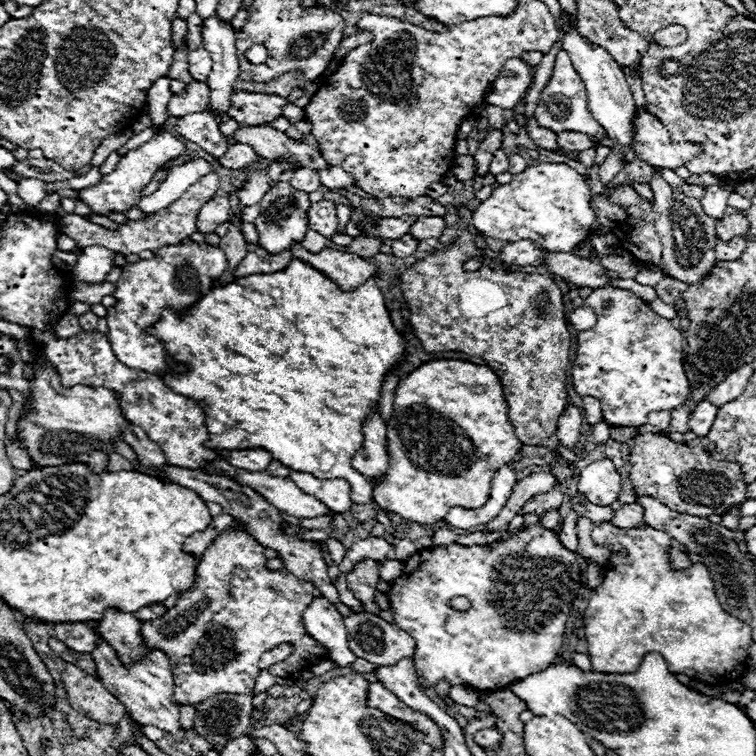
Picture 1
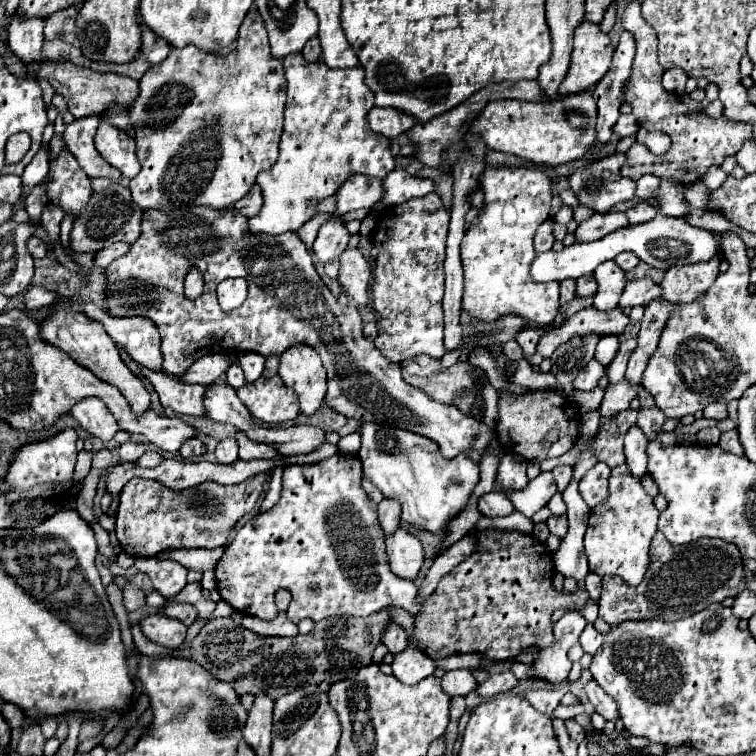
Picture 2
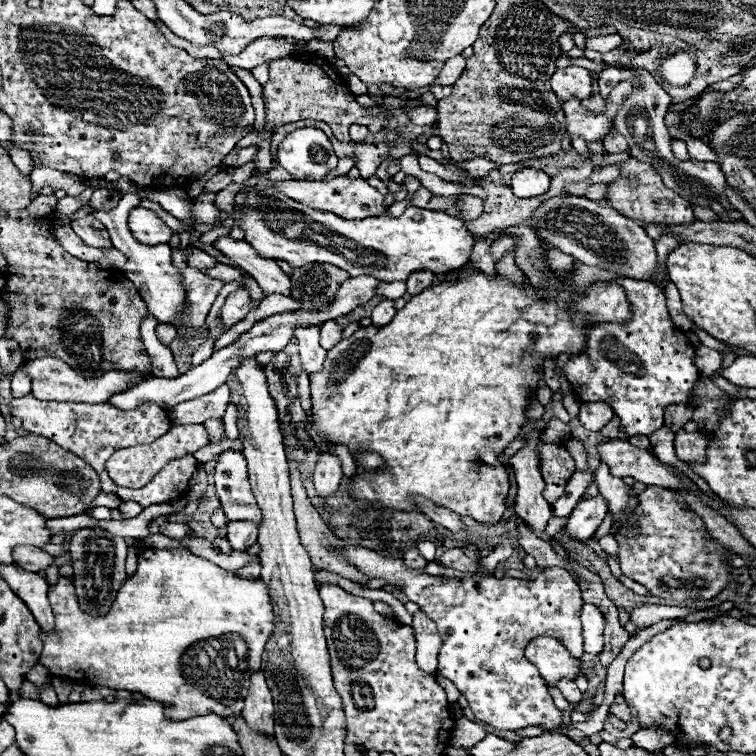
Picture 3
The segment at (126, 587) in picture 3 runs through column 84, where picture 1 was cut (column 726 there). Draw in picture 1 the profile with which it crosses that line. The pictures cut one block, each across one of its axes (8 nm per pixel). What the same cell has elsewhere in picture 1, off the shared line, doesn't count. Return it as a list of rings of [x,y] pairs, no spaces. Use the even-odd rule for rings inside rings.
[[[596,522],[592,540],[614,548],[604,580],[592,592],[584,618],[594,672],[636,672],[648,652],[658,652],[670,672],[682,672],[708,684],[728,684],[728,680],[740,678],[742,668],[746,668],[752,628],[722,610],[704,564],[672,570],[666,556],[670,536],[650,526],[624,530],[610,522]]]

